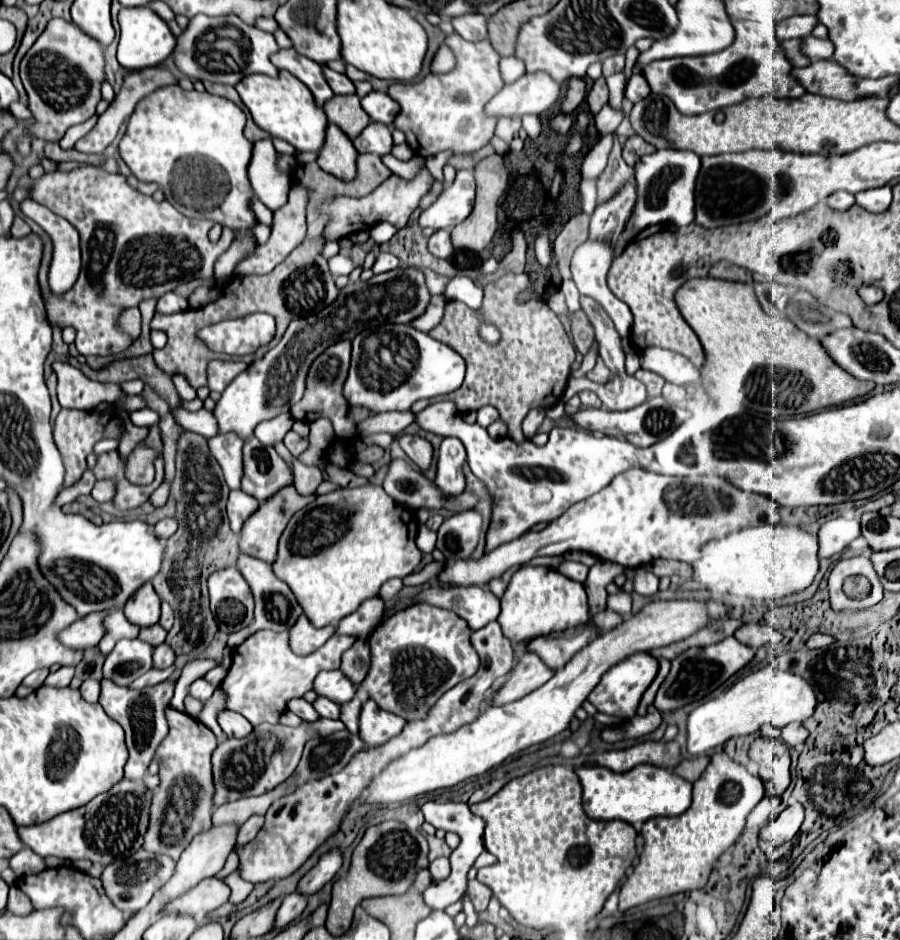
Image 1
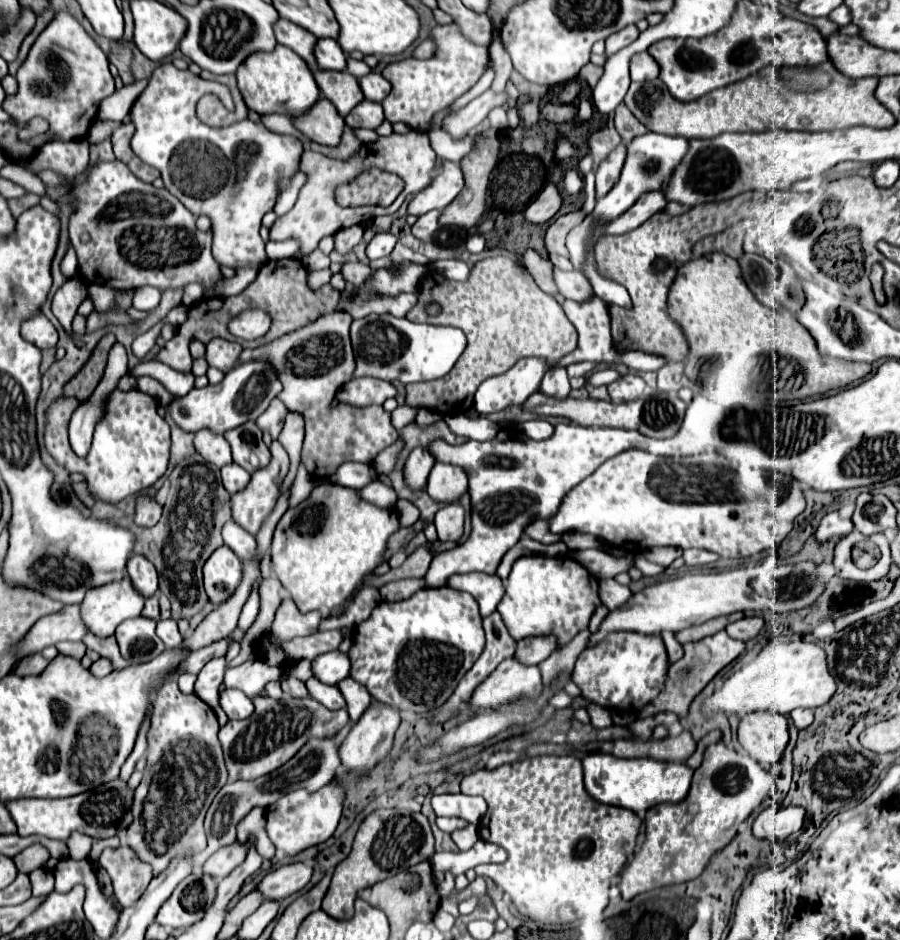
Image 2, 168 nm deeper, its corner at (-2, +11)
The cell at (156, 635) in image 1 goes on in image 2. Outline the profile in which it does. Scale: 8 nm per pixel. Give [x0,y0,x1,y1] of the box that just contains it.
[142,596,160,620]

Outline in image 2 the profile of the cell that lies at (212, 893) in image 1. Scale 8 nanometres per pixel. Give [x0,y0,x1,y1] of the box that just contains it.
[204,844,246,880]

